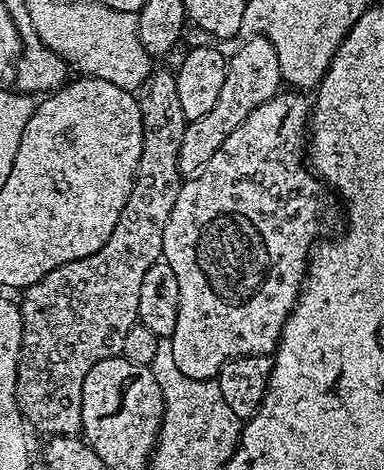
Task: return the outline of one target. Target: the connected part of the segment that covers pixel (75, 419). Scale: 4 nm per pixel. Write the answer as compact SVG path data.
M157 69L153 72L145 80L143 86L140 87L138 101L140 103L140 111L142 112L142 156L138 160L136 179L132 185L132 191L122 208L122 212L118 216L118 224L114 224L114 232L110 232L110 240L106 240L106 244L102 244L102 248L98 248L98 252L94 252L82 260L74 260L70 264L62 264L58 268L54 268L54 272L42 276L42 280L38 280L33 286L29 286L23 291L24 299L19 299L18 302L20 315L22 316L22 344L20 345L18 368L16 369L16 399L18 400L18 408L20 409L20 414L24 417L25 423L31 429L33 426L34 429L41 430L44 436L55 436L58 434L76 436L81 433L82 384L86 380L86 372L90 372L90 368L94 368L94 364L98 364L107 358L115 358L122 352L122 344L126 341L126 332L130 332L130 328L138 320L138 292L142 292L142 276L146 276L150 264L161 261L164 253L164 229L170 220L170 212L174 212L174 200L178 200L178 192L182 185L182 175L178 168L178 148L182 148L182 136L186 132L189 121L182 116L182 103L178 101L176 75L171 69Z

